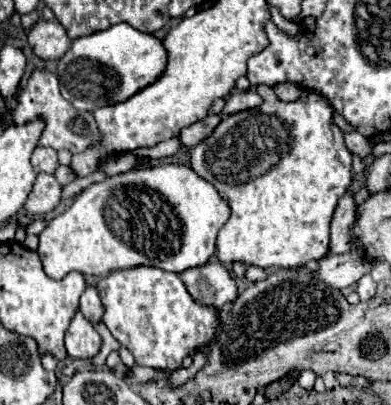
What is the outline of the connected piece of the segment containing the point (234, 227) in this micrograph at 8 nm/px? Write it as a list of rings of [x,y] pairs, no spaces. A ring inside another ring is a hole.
[[[270,92],[270,96],[264,98],[264,102],[252,110],[244,110],[232,116],[226,116],[218,128],[198,146],[192,148],[192,170],[196,174],[200,174],[204,180],[208,180],[212,186],[216,186],[216,190],[220,192],[222,198],[226,198],[230,202],[232,208],[232,216],[228,218],[228,222],[220,228],[218,232],[218,260],[220,262],[242,262],[246,266],[260,266],[260,268],[298,268],[298,266],[306,266],[310,262],[316,262],[320,258],[324,258],[330,250],[330,220],[332,214],[336,210],[338,198],[350,188],[352,184],[352,152],[346,148],[344,138],[342,138],[342,130],[338,126],[332,124],[332,112],[334,108],[328,104],[328,100],[318,94],[318,92],[308,92],[306,98],[298,98],[292,102],[282,102],[276,98],[276,94]]]

